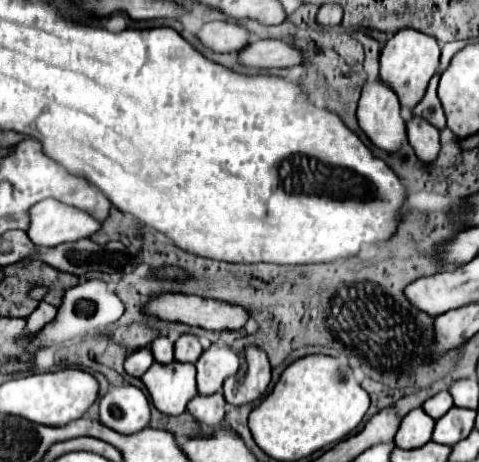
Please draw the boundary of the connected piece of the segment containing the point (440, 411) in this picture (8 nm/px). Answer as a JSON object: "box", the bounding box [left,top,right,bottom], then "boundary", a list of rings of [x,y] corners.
{"box":[422,392,454,420],"boundary":[[[438,392],[436,396],[428,398],[422,408],[424,408],[426,414],[430,414],[434,420],[438,420],[438,418],[442,418],[452,406],[454,406],[454,400],[452,400],[450,392]]]}

